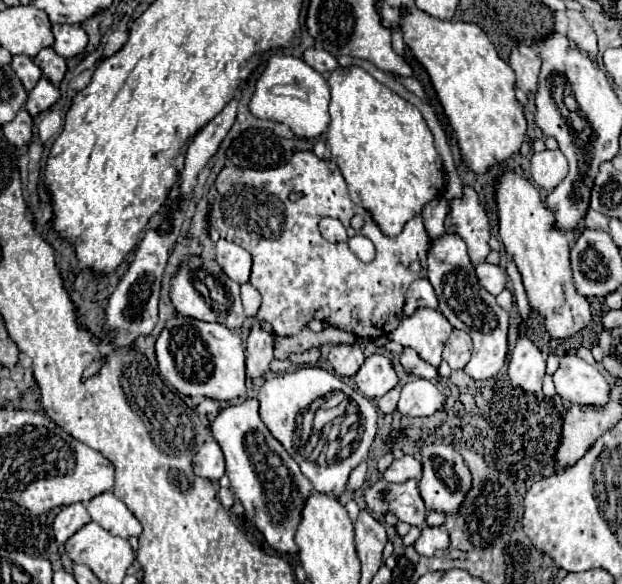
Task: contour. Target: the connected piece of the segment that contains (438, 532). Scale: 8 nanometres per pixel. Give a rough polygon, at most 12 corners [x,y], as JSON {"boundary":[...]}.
{"boundary":[[424,527],[414,549],[432,557],[448,549],[450,537],[444,527]]}

